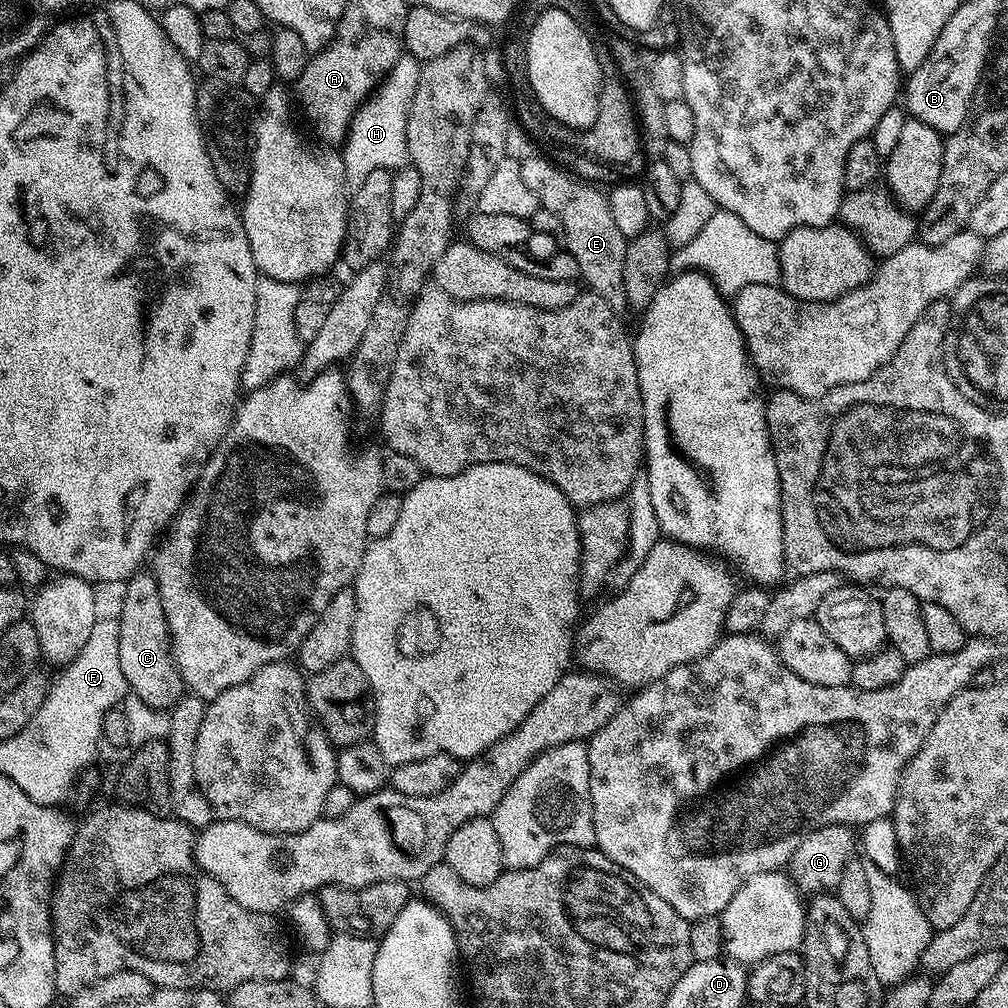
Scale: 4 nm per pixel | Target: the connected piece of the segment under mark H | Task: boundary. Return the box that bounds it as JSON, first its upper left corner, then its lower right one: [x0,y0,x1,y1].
[342,55,421,189]

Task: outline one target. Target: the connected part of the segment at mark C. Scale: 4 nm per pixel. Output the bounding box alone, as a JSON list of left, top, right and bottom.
[118,570,185,710]

